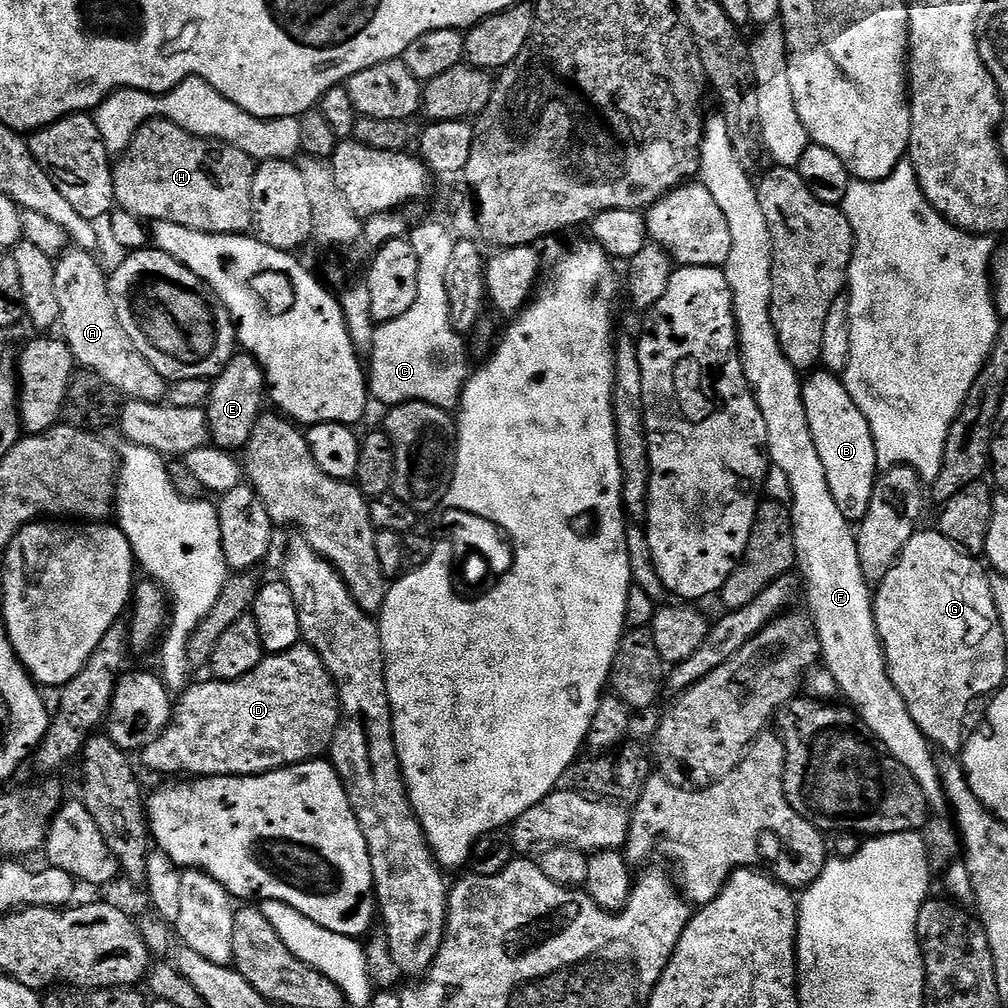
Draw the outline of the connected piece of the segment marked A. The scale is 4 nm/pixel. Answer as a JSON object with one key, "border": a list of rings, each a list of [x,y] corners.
{"border":[[[73,247],[55,261],[54,294],[58,294],[60,311],[59,331],[62,339],[70,346],[72,357],[81,369],[97,372],[103,380],[110,382],[121,397],[141,400],[151,404],[161,403],[167,397],[169,385],[164,376],[138,354],[130,342],[126,330],[114,314],[114,302],[108,289],[109,273],[104,272],[97,257],[91,252]]]}

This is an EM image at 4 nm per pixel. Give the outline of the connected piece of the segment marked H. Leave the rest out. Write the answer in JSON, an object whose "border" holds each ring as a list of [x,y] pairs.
{"border":[[[151,120],[140,127],[128,149],[119,153],[115,161],[112,177],[116,204],[120,210],[143,222],[178,222],[178,226],[209,232],[215,236],[248,234],[253,231],[252,195],[257,167],[257,161],[235,148],[233,144],[195,136],[169,120]]]}

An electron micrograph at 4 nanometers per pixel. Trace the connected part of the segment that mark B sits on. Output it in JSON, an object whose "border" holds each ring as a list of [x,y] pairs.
{"border":[[[816,370],[809,376],[812,377],[802,384],[802,402],[806,406],[806,422],[810,422],[810,434],[814,434],[818,458],[822,458],[822,466],[826,466],[830,494],[834,494],[838,510],[842,510],[849,522],[859,522],[866,510],[870,510],[870,498],[878,475],[876,447],[870,426],[837,373]]]}

